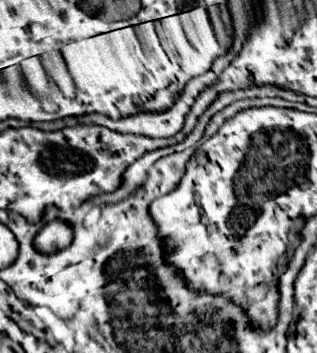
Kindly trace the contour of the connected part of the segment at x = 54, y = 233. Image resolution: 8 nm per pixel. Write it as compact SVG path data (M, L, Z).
M50 221L50 223L46 223L38 231L38 235L34 239L36 251L46 253L46 255L56 253L54 249L58 249L58 251L66 249L70 243L72 243L72 227L68 223L64 223L64 221Z

